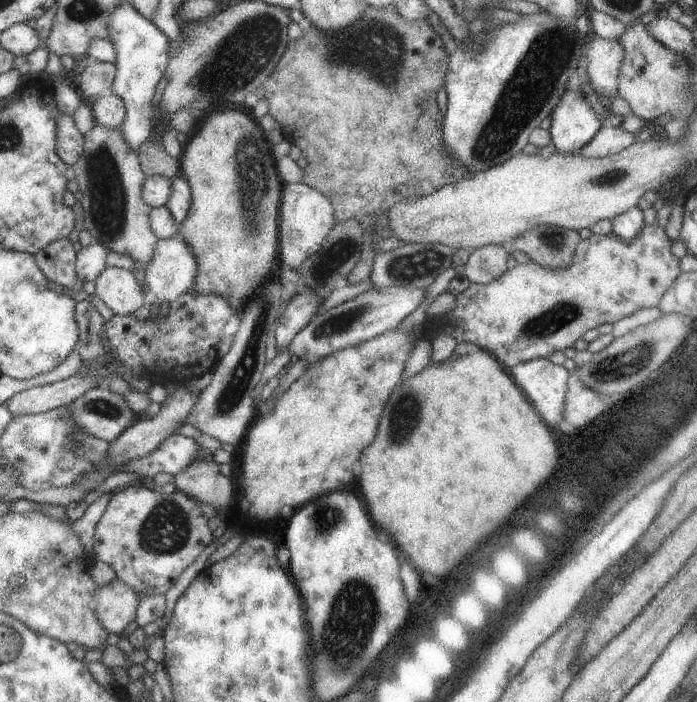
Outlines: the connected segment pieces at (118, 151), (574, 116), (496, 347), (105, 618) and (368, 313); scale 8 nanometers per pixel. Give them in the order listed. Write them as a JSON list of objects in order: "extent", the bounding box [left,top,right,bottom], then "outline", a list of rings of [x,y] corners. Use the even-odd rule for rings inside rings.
[{"extent":[63,125,159,270],"outline":[[[95,125],[82,136],[83,156],[79,161],[75,160],[73,166],[67,166],[63,176],[77,182],[75,195],[81,204],[83,230],[89,232],[93,243],[103,244],[107,252],[126,255],[145,270],[159,239],[149,228],[151,206],[141,200],[145,176],[139,168],[137,152],[121,138],[119,128]]]},{"extent":[548,90,611,154],"outline":[[[564,90],[550,114],[551,118],[548,131],[550,134],[550,142],[555,148],[555,153],[573,154],[573,152],[577,152],[582,146],[585,146],[592,136],[595,136],[595,133],[603,127],[603,122],[611,116],[611,110],[609,110],[611,100],[603,100],[600,104],[605,108],[603,118],[596,116],[586,101],[583,92]]]},{"extent":[422,222,680,370],"outline":[[[656,222],[643,225],[637,236],[629,242],[620,239],[612,231],[599,236],[590,235],[588,238],[579,239],[571,262],[561,270],[541,268],[529,260],[517,263],[495,280],[469,283],[463,292],[455,295],[455,306],[447,314],[439,318],[425,316],[422,321],[422,337],[431,341],[434,335],[445,334],[455,342],[471,343],[474,349],[490,352],[505,370],[534,358],[548,359],[556,351],[563,352],[572,347],[582,334],[599,324],[612,324],[636,310],[656,307],[659,298],[680,273],[679,259],[671,254],[670,247],[671,241],[665,235],[664,228]]]},{"extent":[91,579,139,635],"outline":[[[113,579],[91,592],[91,612],[103,630],[119,635],[134,620],[139,600],[139,594],[129,590],[123,582]]]},{"extent":[285,277,426,365],"outline":[[[400,277],[395,283],[391,283],[391,286],[371,287],[367,292],[363,292],[335,308],[321,310],[305,327],[294,334],[285,350],[291,356],[301,358],[310,365],[313,362],[319,362],[321,358],[329,356],[335,350],[357,346],[361,342],[375,338],[383,331],[394,329],[425,298],[426,288],[413,288],[413,285],[406,279]]]}]

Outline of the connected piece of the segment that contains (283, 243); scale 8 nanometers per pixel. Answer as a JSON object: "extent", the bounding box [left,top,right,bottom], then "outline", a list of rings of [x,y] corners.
{"extent":[277,183,335,271],"outline":[[[284,183],[279,197],[277,221],[277,250],[281,264],[296,271],[307,256],[321,248],[334,224],[335,210],[328,198],[303,183]]]}

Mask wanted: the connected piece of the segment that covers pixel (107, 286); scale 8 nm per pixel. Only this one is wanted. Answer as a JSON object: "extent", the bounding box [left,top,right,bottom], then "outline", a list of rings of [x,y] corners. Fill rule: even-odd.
{"extent":[93,267,150,315],"outline":[[[118,267],[105,268],[93,279],[93,293],[114,315],[131,315],[149,302],[150,293],[141,290],[130,270]]]}

